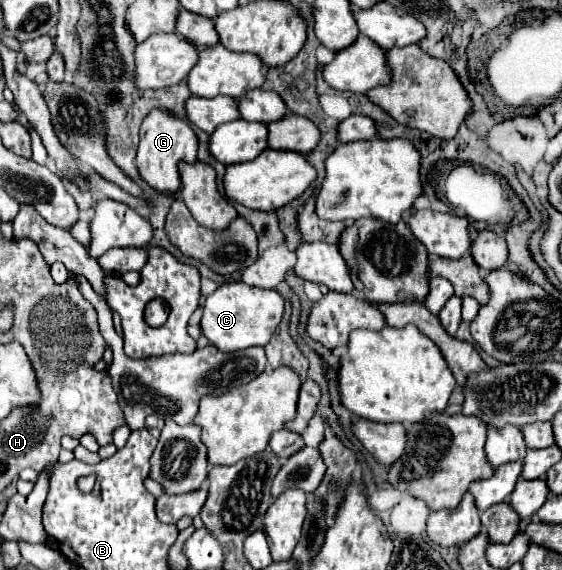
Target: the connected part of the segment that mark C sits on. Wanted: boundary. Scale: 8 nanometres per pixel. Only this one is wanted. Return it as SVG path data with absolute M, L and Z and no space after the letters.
M227 282L219 286L203 302L201 332L221 352L245 350L251 346L265 346L279 326L283 316L283 298L275 290L247 286L243 282Z

